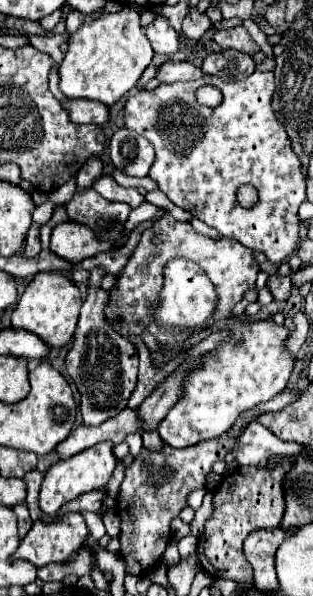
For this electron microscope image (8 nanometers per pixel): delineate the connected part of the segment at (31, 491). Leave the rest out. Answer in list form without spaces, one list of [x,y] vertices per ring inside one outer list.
[[[31,470],[23,476],[23,482],[27,484],[27,506],[29,506],[29,512],[31,512],[31,520],[37,520],[41,516],[41,510],[39,510],[39,504],[37,504],[37,494],[39,494],[39,488],[41,488],[41,480],[43,480],[43,474],[39,470]]]

